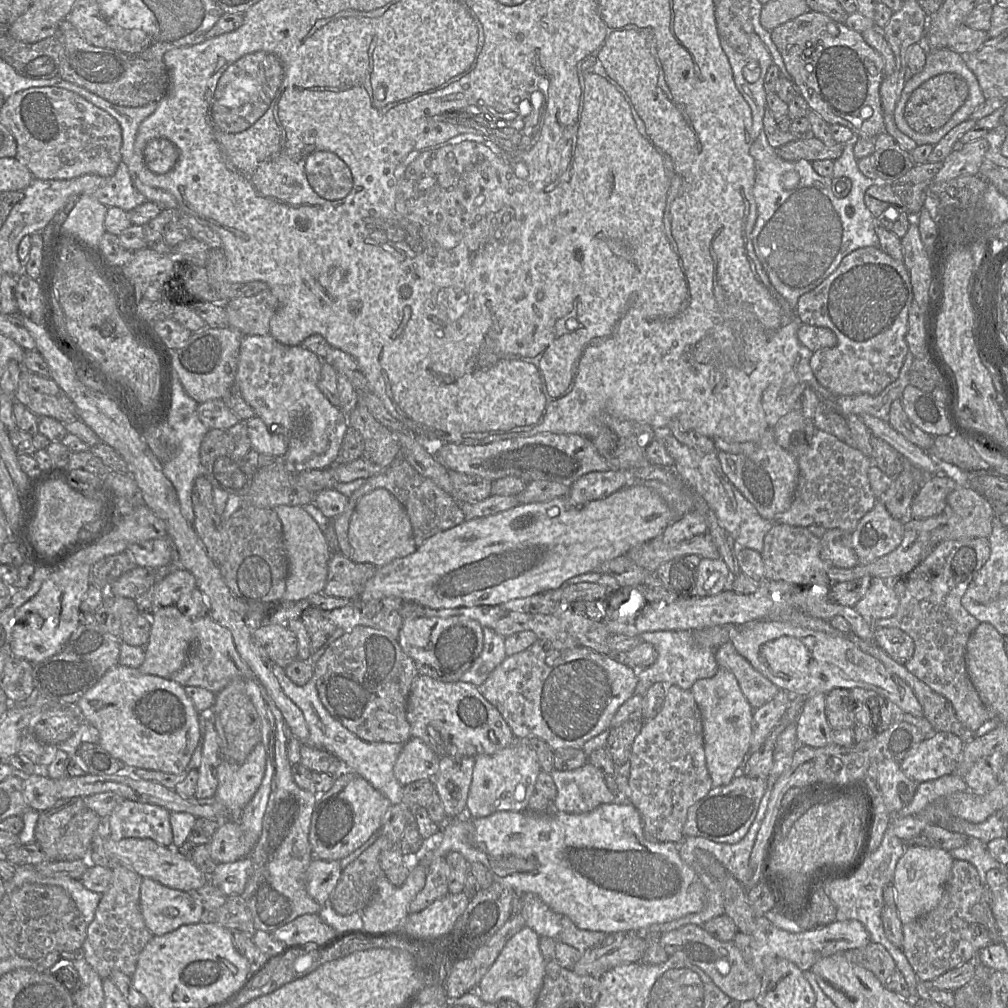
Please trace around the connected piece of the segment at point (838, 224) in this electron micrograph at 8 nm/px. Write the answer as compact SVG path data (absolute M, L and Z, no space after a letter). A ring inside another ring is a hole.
M753 32L750 36L750 47L745 54L735 51L724 39L720 44L727 55L735 81L735 85L746 100L752 112L752 144L750 155L755 160L755 183L753 197L757 204L757 220L752 231L752 242L755 254L761 262L774 288L787 300L794 309L798 299L803 294L820 285L839 266L842 259L859 248L879 247L876 233L876 218L867 208L864 195L866 190L878 183L878 180L867 178L858 168L858 160L854 155L856 136L843 144L841 156L834 161L833 172L828 177L820 176L806 159L786 161L770 146L764 126L763 118L767 110L764 81L769 67L774 63L772 56L759 35ZM751 61L758 61L761 69L757 81L750 83L743 76L743 68Z

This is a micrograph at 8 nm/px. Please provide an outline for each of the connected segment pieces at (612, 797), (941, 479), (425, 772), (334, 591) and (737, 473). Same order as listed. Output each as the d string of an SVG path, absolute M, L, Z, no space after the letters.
M589 761L575 770L549 773L557 788L553 809L559 812L587 813L599 805L617 801L617 794L606 785L602 773Z
M946 475L928 476L912 502L909 518L926 519L943 513L947 496L958 486L953 478Z
M416 737L410 738L403 744L394 764L394 776L398 782L405 786L414 781L422 779L433 779L439 769L439 757L420 739Z
M341 552L332 553L322 593L351 601L357 599L376 570L377 567L370 563L356 563Z
M776 442L750 454L732 454L717 451L722 471L729 481L756 508L766 520L787 511L792 503L798 483L798 458Z

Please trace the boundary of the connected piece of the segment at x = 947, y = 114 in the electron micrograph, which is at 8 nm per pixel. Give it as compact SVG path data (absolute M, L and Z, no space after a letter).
M943 73L934 76L910 95L904 109L904 117L908 125L916 132L928 134L941 128L952 115L964 104L968 97L968 85L957 74Z

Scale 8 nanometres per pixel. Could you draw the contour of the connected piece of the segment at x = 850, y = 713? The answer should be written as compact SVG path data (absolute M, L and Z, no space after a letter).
M834 688L826 694L825 714L834 729L853 728L856 724L855 703L849 689Z

